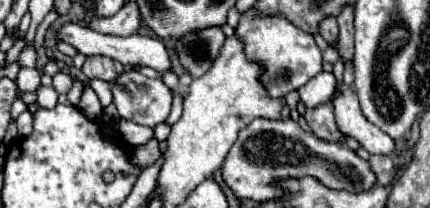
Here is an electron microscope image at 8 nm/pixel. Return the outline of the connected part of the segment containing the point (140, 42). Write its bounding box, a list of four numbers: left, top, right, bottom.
[59,24,171,76]

